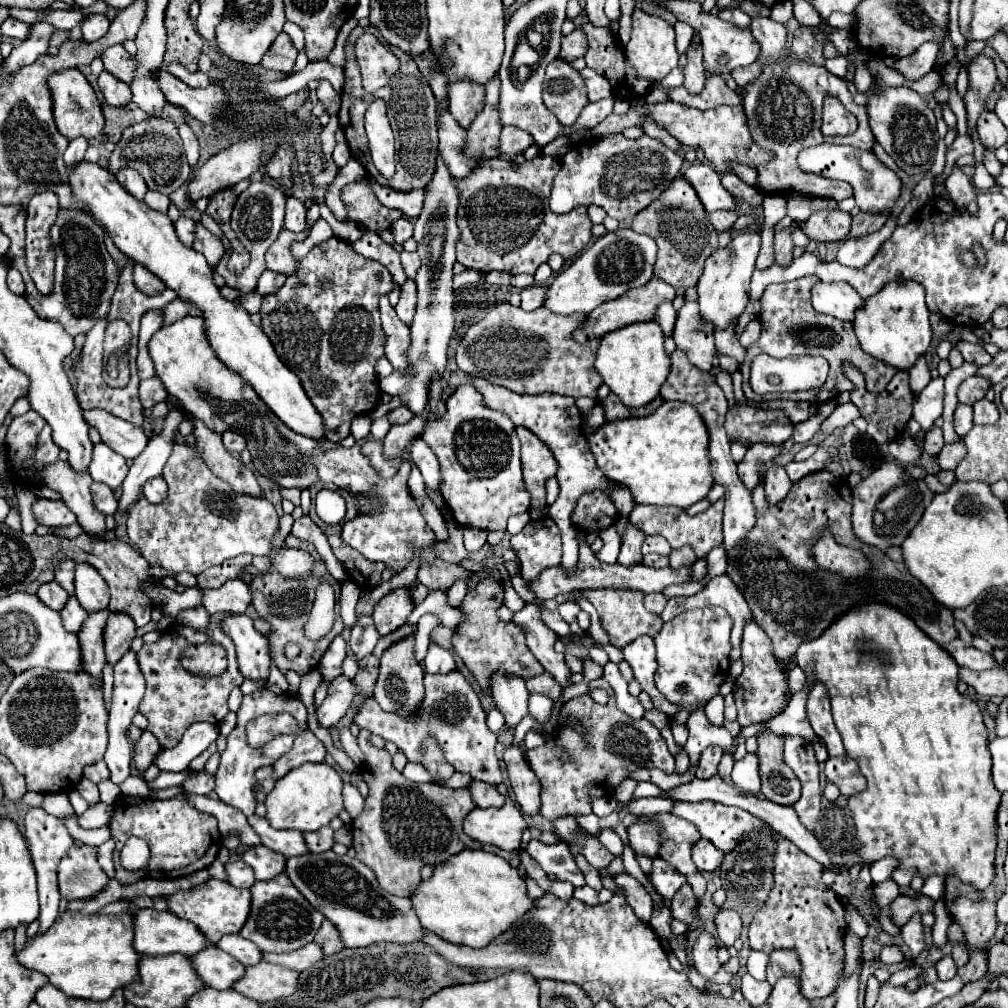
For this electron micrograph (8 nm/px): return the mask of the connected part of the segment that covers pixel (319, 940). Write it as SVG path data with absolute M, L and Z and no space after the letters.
M323 920L323 924L321 924L321 928L317 930L313 942L321 946L321 950L323 950L325 956L343 950L343 944L339 942L339 932L335 932L335 926L333 926L331 922L327 922L327 920Z

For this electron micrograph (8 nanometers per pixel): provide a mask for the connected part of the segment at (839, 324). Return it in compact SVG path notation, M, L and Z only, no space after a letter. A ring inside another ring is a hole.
M805 276L805 278L799 278L799 280L793 280L793 282L785 282L785 284L771 284L765 288L763 296L761 296L761 314L759 314L759 320L763 322L763 330L761 330L761 338L755 346L747 348L747 356L745 356L745 362L749 366L749 362L765 352L769 356L779 356L779 358L785 358L785 356L801 356L801 354L819 354L823 358L829 360L829 376L825 380L823 386L815 388L815 390L799 390L799 392L771 392L771 394L765 394L761 396L761 400L775 400L775 398L781 398L781 400L807 400L807 402L813 402L813 404L823 404L827 400L831 400L833 396L837 396L839 392L843 390L853 390L853 384L851 380L845 376L843 372L843 366L845 362L851 362L863 376L865 376L865 386L867 390L871 392L879 392L883 390L889 380L893 378L895 372L899 372L895 366L887 366L883 360L879 358L873 358L871 354L867 354L855 332L853 332L853 324L847 322L847 320L837 320L829 314L821 314L821 312L815 312L813 306L811 306L811 286L815 284L815 276Z

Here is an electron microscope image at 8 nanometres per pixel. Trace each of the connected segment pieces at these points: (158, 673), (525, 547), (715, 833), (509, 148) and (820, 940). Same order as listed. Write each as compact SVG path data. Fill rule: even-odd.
M215 614L211 616L211 624L209 624L207 634L197 632L189 626L173 624L171 628L165 630L165 634L159 642L143 644L143 648L139 650L139 666L141 666L145 680L147 680L147 692L145 692L145 698L139 706L139 712L149 720L147 730L157 736L157 740L163 748L175 748L179 744L183 732L193 722L205 720L205 722L211 722L211 724L219 724L229 712L229 708L227 708L229 692L235 686L241 686L241 682L243 682L243 674L239 674L239 668L237 668L235 646L231 646L231 638L227 638L227 634L223 634L219 630L219 626L215 626ZM205 642L221 644L227 652L229 664L227 664L227 670L219 676L191 674L189 670L185 670L181 666L183 650L187 646L205 644Z
M549 518L531 520L519 534L511 536L511 548L521 560L521 576L533 582L545 568L559 566L561 532Z
M675 802L671 808L671 814L691 822L697 826L699 834L707 840L711 840L719 850L729 852L733 850L735 842L741 842L745 836L751 834L751 830L759 828L761 820L753 814L735 808L725 806L721 802Z
M505 126L501 130L499 142L501 142L499 144L501 156L517 156L517 154L523 154L527 146L533 144L533 138L523 130L515 130L511 126Z
M777 836L777 854L775 854L775 888L773 898L767 898L763 908L753 916L749 926L749 946L771 954L775 950L795 950L799 956L803 976L801 992L805 998L825 998L835 986L835 974L843 960L843 904L821 880L823 866L801 852L787 838Z

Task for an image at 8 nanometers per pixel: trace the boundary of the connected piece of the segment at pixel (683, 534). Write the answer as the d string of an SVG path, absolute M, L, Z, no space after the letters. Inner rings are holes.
M723 498L713 502L705 512L687 516L683 508L671 508L671 506L653 506L653 504L637 504L629 516L629 520L645 530L645 534L659 534L663 536L673 548L681 546L691 546L697 558L705 558L709 550L715 546L721 546L723 542L723 532L721 532L721 518L723 518Z

